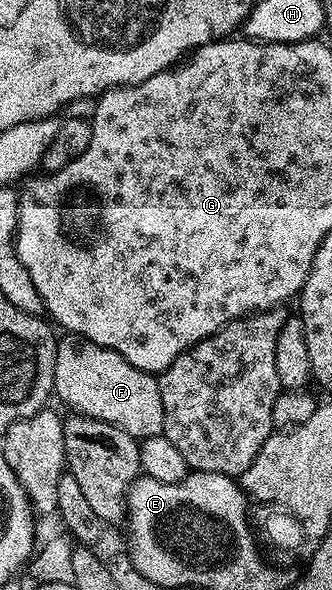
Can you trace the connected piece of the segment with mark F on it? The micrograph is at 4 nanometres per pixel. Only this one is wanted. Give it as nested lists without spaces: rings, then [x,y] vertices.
[[[65,334],[57,341],[53,391],[66,400],[74,413],[119,426],[127,434],[144,438],[164,433],[163,398],[158,377],[144,372],[115,350],[99,346],[82,336]]]

